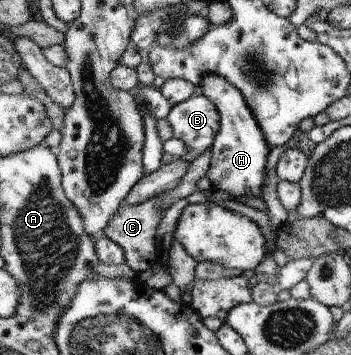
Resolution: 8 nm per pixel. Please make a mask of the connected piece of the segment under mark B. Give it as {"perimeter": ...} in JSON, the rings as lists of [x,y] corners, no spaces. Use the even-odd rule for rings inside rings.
{"perimeter":[[[201,92],[175,104],[166,120],[172,127],[173,136],[180,138],[192,153],[185,156],[190,162],[211,148],[220,128],[218,109]]]}

